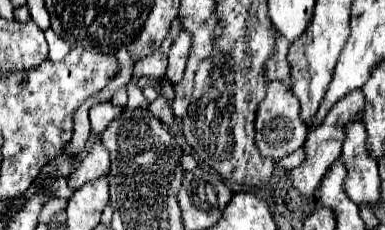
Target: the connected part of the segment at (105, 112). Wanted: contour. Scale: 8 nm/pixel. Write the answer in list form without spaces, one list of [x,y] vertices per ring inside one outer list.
[[[111,102],[107,104],[99,104],[99,106],[93,106],[89,110],[89,120],[91,120],[91,134],[101,134],[111,120],[115,120],[123,110],[113,106]]]

